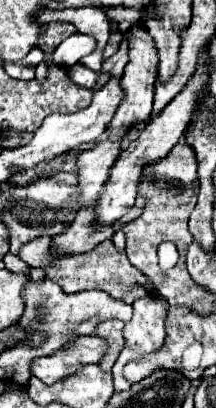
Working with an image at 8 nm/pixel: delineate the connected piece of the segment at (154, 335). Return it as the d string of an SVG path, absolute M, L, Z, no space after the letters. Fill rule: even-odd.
M146 295L140 297L132 303L134 315L132 319L124 325L124 349L118 355L116 365L112 367L114 373L114 387L116 391L126 391L132 387L132 383L124 381L122 369L130 359L142 357L150 351L156 351L164 343L164 319L168 313L168 301L160 295Z

